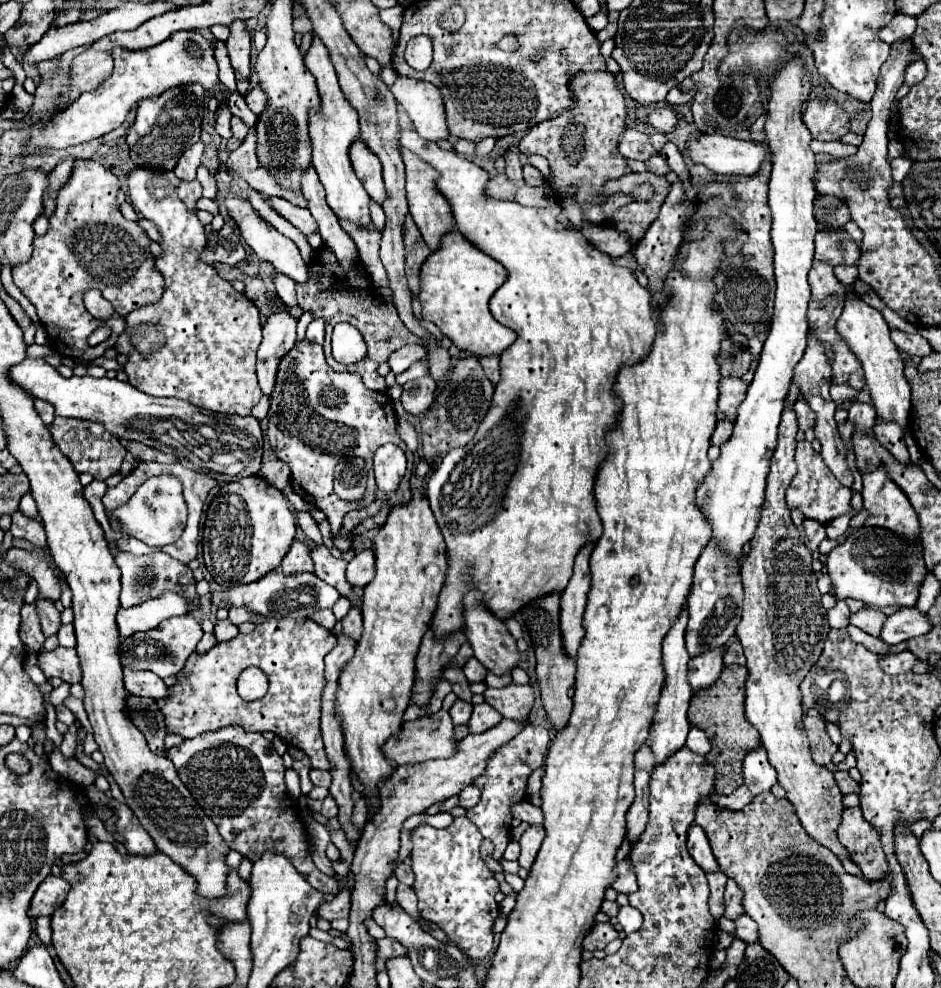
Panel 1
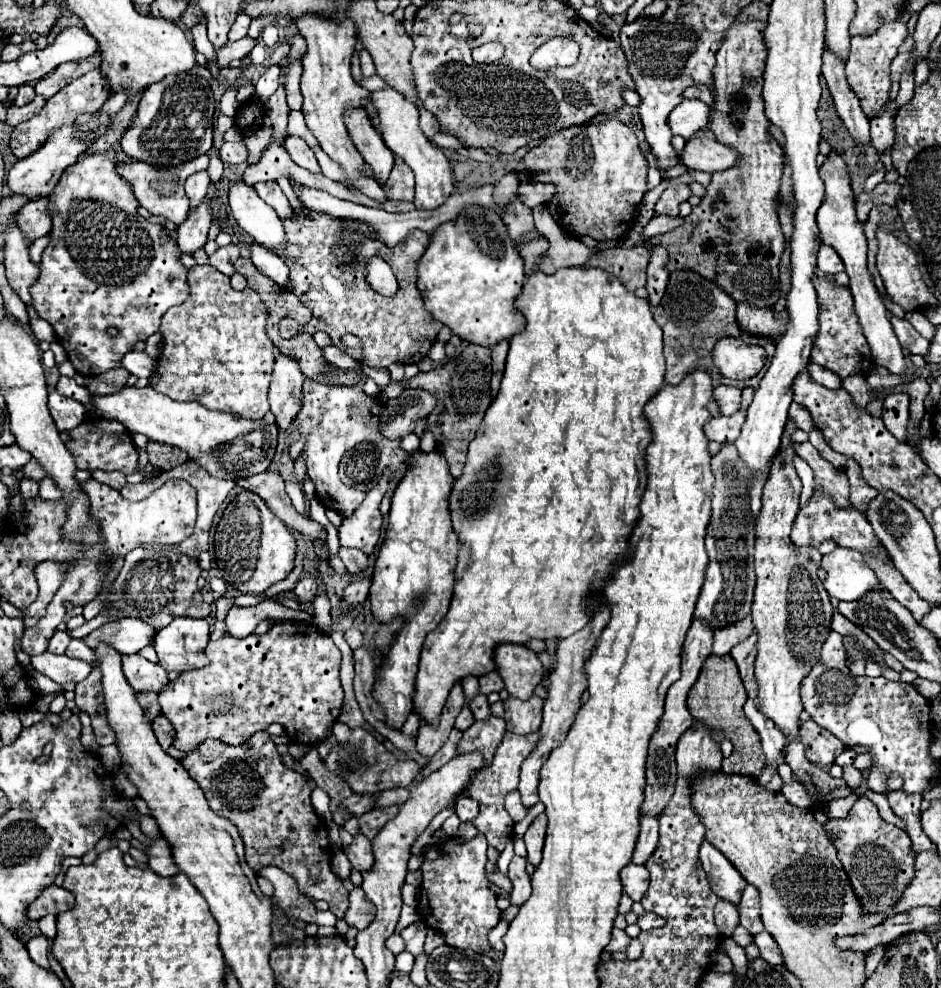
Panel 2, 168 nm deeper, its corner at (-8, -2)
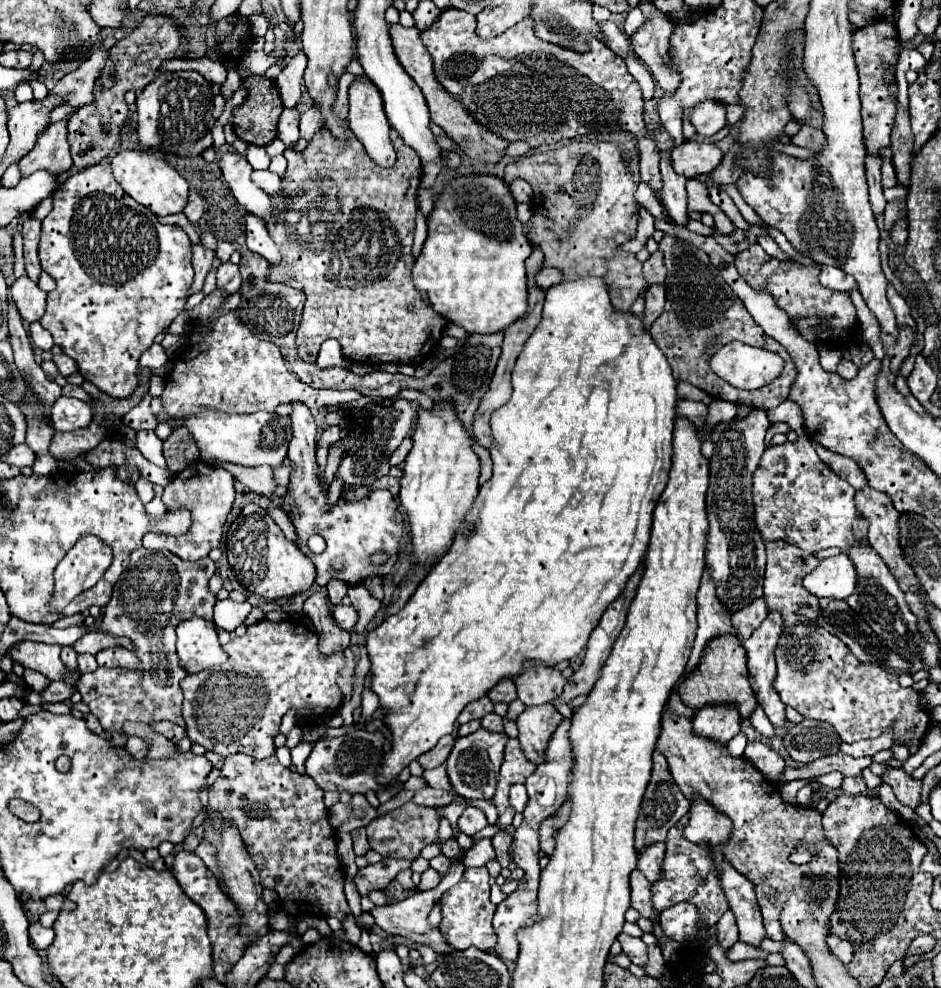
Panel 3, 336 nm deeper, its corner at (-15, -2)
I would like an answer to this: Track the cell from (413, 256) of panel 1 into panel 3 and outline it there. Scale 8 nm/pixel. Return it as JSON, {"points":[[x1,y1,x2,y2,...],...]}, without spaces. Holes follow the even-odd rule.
{"points":[[347,126,347,132,345,132,345,140,335,138,329,132,329,128,321,128,311,138,311,142,307,144,305,150,295,152,291,148,287,148,285,154,283,154,287,158,287,170,281,178,281,190,271,194,271,216,265,222,267,230,269,230,269,236,273,238,273,242,277,244,279,252,281,252,281,262,277,266,269,266,269,278,267,280,269,282,283,282,287,286,293,286,297,290,303,290,305,296,307,296,305,310,303,310,303,320,301,320,301,326,299,326,299,332,297,332,297,352,305,362,315,362,317,350,321,348,321,344,327,338,339,340,343,356,351,362,357,362,357,364,387,364,387,362,393,362,393,364,419,364,439,348,439,340,443,336,447,320,441,314,437,314,427,302,423,302,423,298,419,296,419,292,415,290,413,280,411,280,411,270,413,270,413,262,415,262,415,258,411,256,411,246,413,246,415,214,417,214,417,190,419,190,419,182,421,182,421,160,415,154,415,150,409,148,395,130,391,132,391,140,393,140,393,146,397,150,397,162,391,168,381,168,379,164,375,164,367,156,367,152,363,150,361,142,353,136,349,126]]}

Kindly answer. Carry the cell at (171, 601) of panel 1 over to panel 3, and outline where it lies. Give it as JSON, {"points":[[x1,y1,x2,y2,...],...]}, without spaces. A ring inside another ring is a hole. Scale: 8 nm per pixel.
{"points":[[87,632,85,636,81,636,71,648,77,654,97,654,103,648,111,648,117,646,115,636,113,634,105,634,105,632]]}

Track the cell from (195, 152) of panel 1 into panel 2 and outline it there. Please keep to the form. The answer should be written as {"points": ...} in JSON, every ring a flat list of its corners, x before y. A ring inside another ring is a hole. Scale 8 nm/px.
{"points":[[206,170,188,176,188,180,186,180,186,196,190,198,190,208,196,208,196,202,200,202,206,196,208,188,210,188,210,178,208,178]]}

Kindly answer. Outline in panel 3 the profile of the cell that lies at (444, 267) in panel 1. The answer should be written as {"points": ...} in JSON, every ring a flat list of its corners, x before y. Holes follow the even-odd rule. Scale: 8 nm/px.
{"points":[[467,174,467,176,459,176,453,178,445,184,443,192,439,194,439,198,435,200,435,208,433,212,427,216,427,226,429,226,429,236,423,244,423,250,419,254,419,258,415,260,413,266,413,282,415,288,419,290,423,300,429,300,431,308,435,308,435,312,439,312,441,316,445,316,447,320,451,320,453,324,465,328,469,334,491,334,491,332,499,332,505,330,509,324,513,324,519,316,523,316,527,312,527,276,525,276,525,260,527,256,531,256,533,248,529,244,529,240,523,234,523,224,517,220,517,210,515,210,515,200,509,192,509,186,497,178,495,174]]}

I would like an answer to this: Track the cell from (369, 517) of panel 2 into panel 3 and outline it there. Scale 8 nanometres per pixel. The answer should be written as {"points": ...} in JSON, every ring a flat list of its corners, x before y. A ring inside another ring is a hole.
{"points":[[293,404,293,414,291,414,291,422,293,422,293,438,289,442,289,466,291,466,291,476,289,476,289,486,287,486,287,494,283,496,283,504,281,508,285,510,285,514,289,516,295,534,297,534,297,546,303,554,307,554,313,564,317,566,317,580,315,584,319,586,327,586,331,580,341,580,347,586,349,584,359,584,369,576,385,576,391,572,391,568,397,562,397,552,399,552,399,544,401,544,401,536,403,536,403,516,399,512,397,502,393,500,391,492,387,490,371,490,365,498,357,500,357,502,347,502,343,496,335,502,329,504,327,502,327,490,321,484,319,478,319,466,315,460,315,450,317,450,317,424,311,416,311,412,307,410,305,404],[311,534,319,534,325,538,327,548,321,554,313,554,307,548,307,538],[385,550,391,554,391,558,387,560,387,564,383,566,373,566,369,562,369,556,373,552],[333,558,343,558,345,560,345,572,335,574,331,570,331,562]]}

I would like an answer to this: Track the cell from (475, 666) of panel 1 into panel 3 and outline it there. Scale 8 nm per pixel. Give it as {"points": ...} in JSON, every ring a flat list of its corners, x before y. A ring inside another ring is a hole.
{"points":[[501,680,501,682,499,682,487,696,489,696,491,702,495,702,495,704,497,704,497,702,505,702,505,704,513,702,513,700,517,698,513,680]]}

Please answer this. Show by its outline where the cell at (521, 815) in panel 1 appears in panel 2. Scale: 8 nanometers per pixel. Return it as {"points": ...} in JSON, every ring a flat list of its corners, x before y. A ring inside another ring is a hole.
{"points":[[510,792,510,794,506,796,506,810,508,810,508,814,512,816,512,820,520,822,522,818,528,816,528,810,530,810,530,808,526,808,526,806,522,804,518,792]]}

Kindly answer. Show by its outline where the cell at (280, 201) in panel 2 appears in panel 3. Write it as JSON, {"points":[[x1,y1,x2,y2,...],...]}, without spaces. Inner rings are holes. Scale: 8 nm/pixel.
{"points":[[271,170,253,172,251,180,253,180,259,188,263,188,267,194,273,194,273,192,277,192,277,190,281,188,281,178,279,178,275,172,271,172]]}

